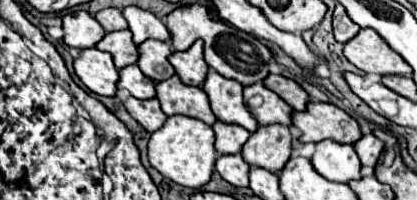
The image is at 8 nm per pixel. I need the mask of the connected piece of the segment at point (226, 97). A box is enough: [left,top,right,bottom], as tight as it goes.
[202,71,260,133]

